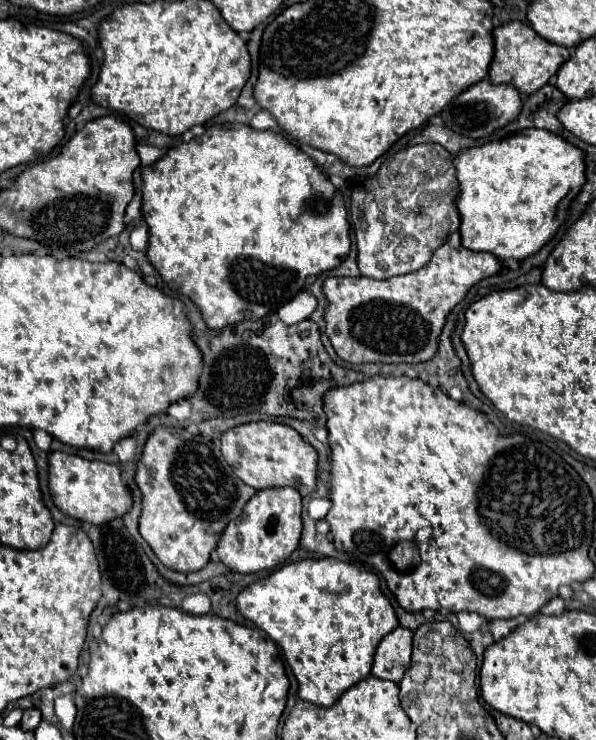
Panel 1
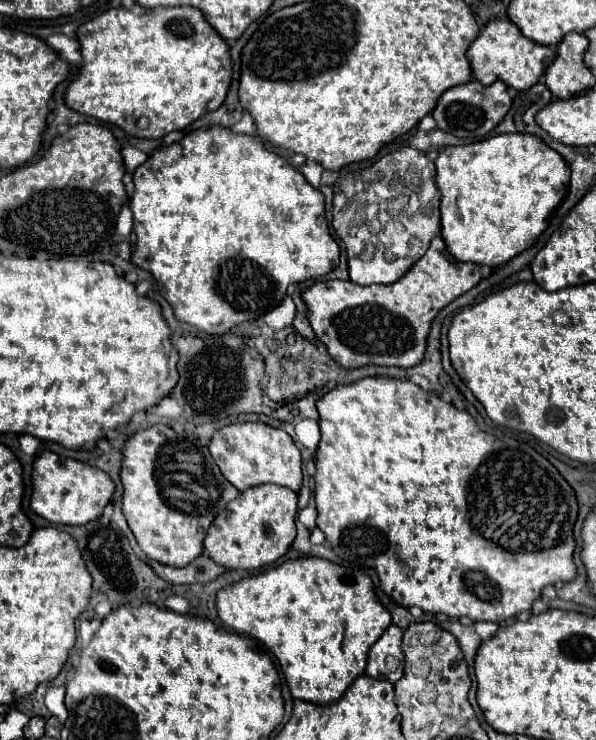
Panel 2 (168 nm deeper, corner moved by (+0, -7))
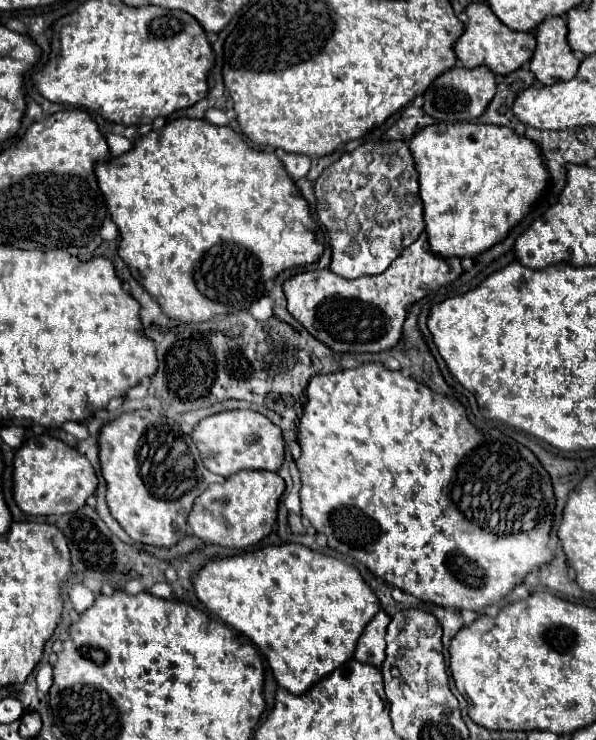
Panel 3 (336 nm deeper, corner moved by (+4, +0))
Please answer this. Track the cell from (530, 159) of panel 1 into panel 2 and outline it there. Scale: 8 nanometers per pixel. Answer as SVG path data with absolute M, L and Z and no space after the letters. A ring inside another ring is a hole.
M528 133L494 135L470 145L448 145L436 155L436 187L440 189L442 239L458 261L498 267L528 249L548 227L548 217L566 195L570 171L554 149Z

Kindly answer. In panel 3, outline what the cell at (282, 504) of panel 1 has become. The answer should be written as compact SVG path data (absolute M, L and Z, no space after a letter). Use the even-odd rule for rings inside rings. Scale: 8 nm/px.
M242 470L226 478L220 486L210 486L194 502L188 526L194 536L206 544L218 544L224 548L246 550L256 546L262 538L272 534L278 518L278 500L284 494L284 480L276 472Z

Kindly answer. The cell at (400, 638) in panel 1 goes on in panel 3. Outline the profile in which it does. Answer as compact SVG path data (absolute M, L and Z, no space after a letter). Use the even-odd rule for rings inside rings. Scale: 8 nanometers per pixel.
M380 610L370 620L370 624L366 626L364 634L360 636L356 652L354 652L354 658L358 662L364 662L364 664L370 664L376 668L382 666L382 662L386 660L386 628L388 628L388 624L390 624L390 616L384 610Z

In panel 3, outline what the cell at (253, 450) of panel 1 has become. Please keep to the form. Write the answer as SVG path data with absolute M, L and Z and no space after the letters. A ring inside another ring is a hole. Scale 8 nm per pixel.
M230 410L204 418L192 432L192 438L206 462L206 468L224 478L240 470L278 472L284 464L284 436L266 416L252 410Z

